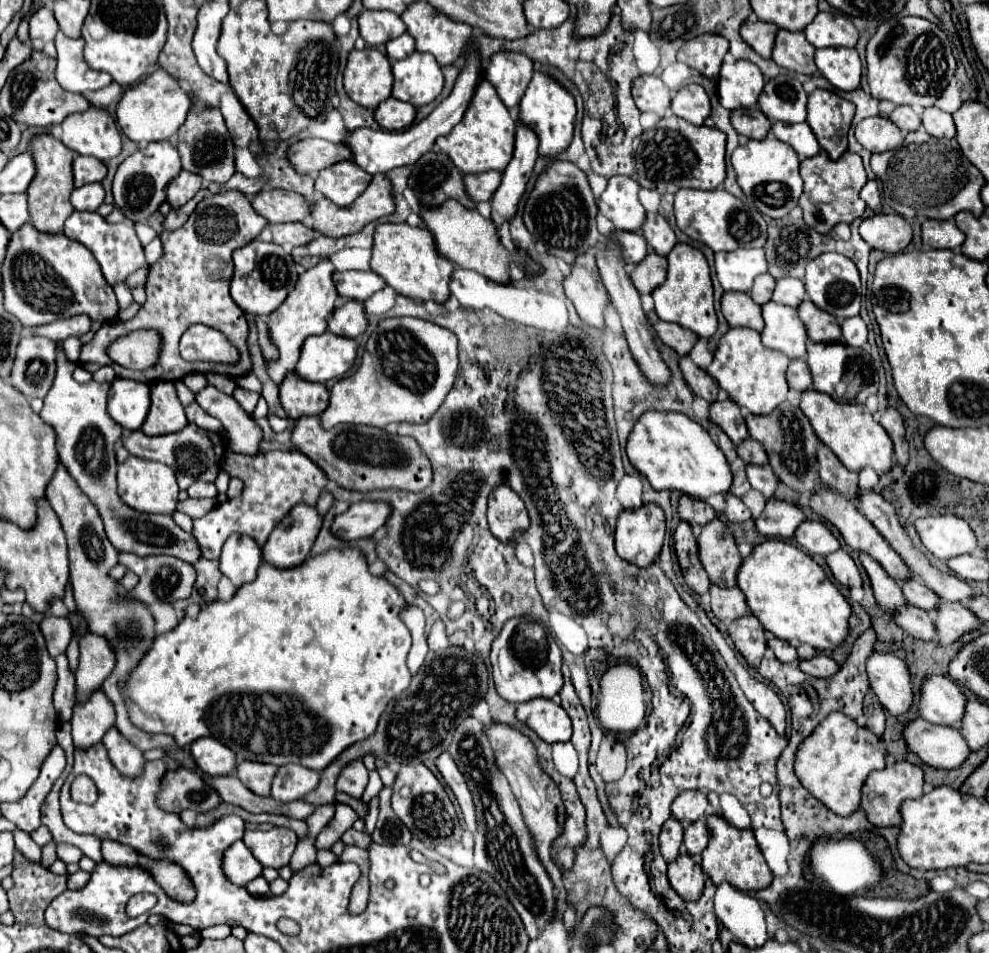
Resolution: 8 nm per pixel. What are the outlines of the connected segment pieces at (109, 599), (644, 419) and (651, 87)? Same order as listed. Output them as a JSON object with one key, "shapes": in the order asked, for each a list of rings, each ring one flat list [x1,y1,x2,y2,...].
{"shapes":[[[65,466,57,468,51,484,47,486,47,502,51,504,53,512,61,520,63,532,67,536,69,562,71,562,71,588,73,588,73,598,75,598,75,604,77,604,77,612,85,618,87,630,107,638,109,646,115,652,113,674,105,680,105,686,101,686,103,692,107,694,107,698,115,704,115,710,117,710,115,726,133,746,137,746,143,752,159,746,175,762,179,762,179,764,189,762,191,756,183,748,177,748,175,742,169,736,165,736,165,734,157,736,157,734,149,734,145,730,137,730,137,726,133,726,133,722,129,722,129,712,127,712,127,706,125,706,125,698,121,698,121,678,129,678,129,670,133,670,133,666,137,666,137,662,141,662,145,650,149,650,149,646,153,646,155,620,153,620,153,614,149,612,149,608,143,602,127,598,123,594,123,588,119,586,119,582,109,576,111,568,117,566,117,554,119,552,113,550,111,542,107,540,97,508,75,486,75,480,69,476]],[[649,410,649,414,643,414,637,420,637,426,629,434,627,456,629,456,631,464,649,480,653,490,679,490,687,496,707,500,713,494,727,494,731,488,731,482,733,482,731,468,729,468,723,452,719,450,719,446,711,440,709,432,701,424,691,420,689,416,677,414,677,412,655,412,655,410,651,412]],[[651,74,633,80,633,100,641,112,655,112,659,116,665,116,671,96,663,80]]]}

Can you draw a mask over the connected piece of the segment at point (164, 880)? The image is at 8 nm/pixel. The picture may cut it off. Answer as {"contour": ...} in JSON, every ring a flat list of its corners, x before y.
{"contour":[[145,858,145,868,155,876,157,882,161,882,161,888,175,900,181,900,181,902,191,902,195,896,193,896,193,886,187,878,187,874,173,862,169,860,149,860]]}

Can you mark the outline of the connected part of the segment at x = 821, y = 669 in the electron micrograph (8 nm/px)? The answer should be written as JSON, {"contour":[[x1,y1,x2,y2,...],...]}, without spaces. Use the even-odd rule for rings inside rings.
{"contour":[[817,654,809,660,801,660,799,662,799,668,809,674,809,676,815,676,815,678,827,678,827,676,833,676,837,670,839,670,839,664,825,656,825,654]]}

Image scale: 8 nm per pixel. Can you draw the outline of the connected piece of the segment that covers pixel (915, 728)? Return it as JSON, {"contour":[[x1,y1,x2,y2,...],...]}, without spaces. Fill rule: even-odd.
{"contour":[[921,718,905,724,903,738,907,748,933,768,957,768,971,752,957,728,929,724]]}

